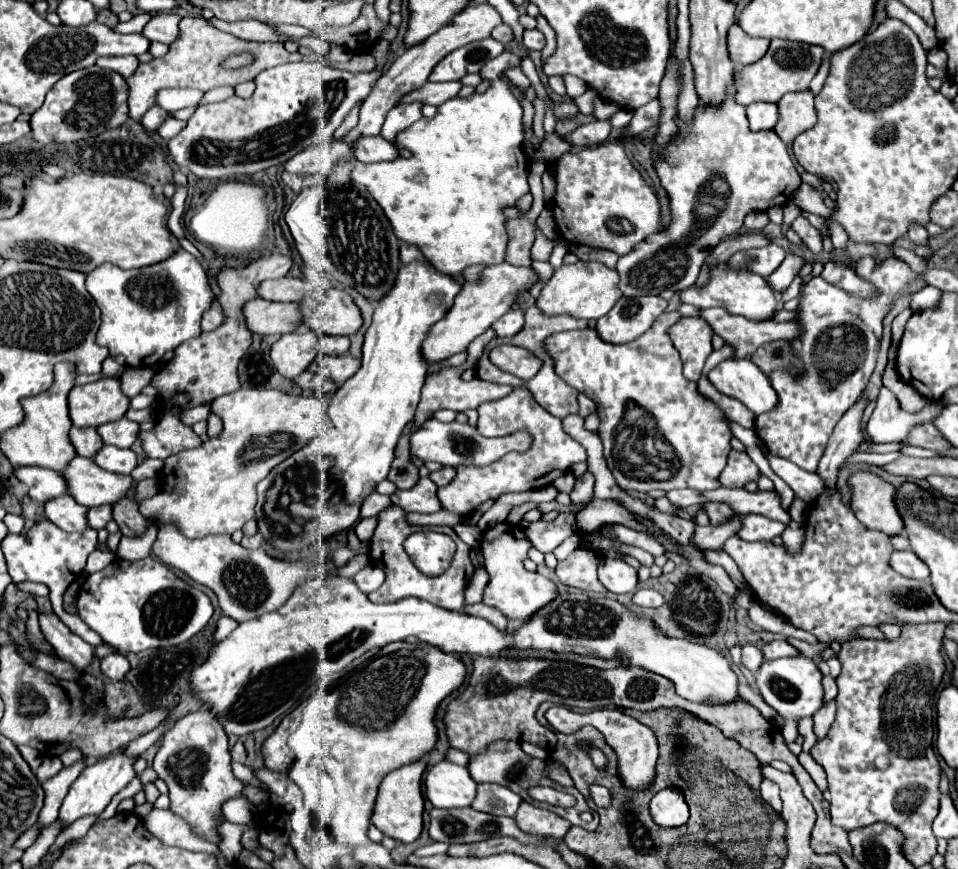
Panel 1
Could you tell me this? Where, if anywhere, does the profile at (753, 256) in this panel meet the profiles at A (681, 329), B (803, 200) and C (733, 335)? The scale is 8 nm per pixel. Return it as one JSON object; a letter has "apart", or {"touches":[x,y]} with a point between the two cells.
{"A":"apart","B":"apart","C":"apart"}

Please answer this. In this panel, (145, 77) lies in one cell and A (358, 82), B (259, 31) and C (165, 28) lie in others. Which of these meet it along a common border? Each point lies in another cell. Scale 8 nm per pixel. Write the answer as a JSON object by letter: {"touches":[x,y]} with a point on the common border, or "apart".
{"A":{"touches":[275,66]},"B":{"touches":[239,36]},"C":{"touches":[177,32]}}

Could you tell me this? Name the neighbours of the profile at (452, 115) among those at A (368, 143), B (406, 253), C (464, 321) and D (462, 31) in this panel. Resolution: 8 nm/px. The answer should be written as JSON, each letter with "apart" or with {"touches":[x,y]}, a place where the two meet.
{"A":{"touches":[370,162]},"B":{"touches":[415,245]},"C":{"touches":[495,263]},"D":{"touches":[346,142]}}

